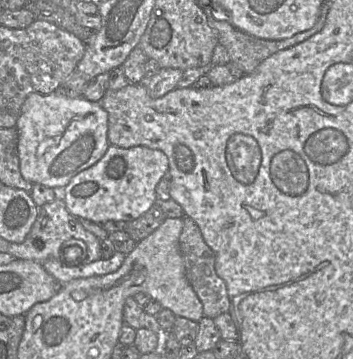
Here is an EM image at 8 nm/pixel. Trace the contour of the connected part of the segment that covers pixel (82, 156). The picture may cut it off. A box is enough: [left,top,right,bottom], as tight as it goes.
[16,92,108,188]

